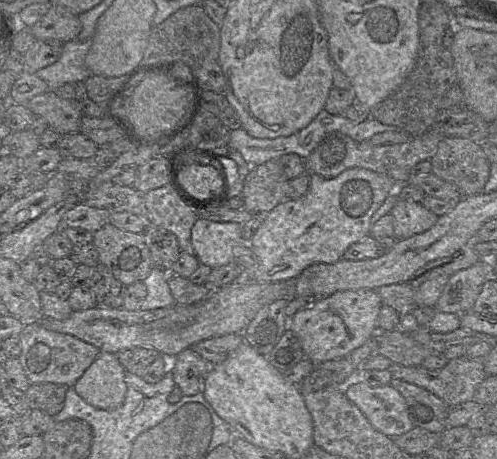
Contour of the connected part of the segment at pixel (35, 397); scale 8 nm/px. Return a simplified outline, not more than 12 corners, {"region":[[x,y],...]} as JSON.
{"region":[[30,384],[28,405],[53,417],[64,407],[67,388]]}

